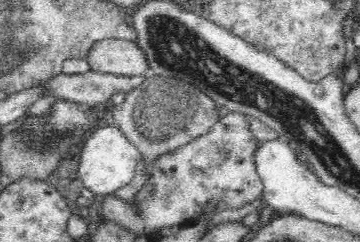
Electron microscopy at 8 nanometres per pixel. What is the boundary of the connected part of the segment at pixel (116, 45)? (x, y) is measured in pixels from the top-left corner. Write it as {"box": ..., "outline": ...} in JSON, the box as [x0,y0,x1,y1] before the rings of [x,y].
{"box":[86,38,150,76],"outline":[[[106,38],[96,42],[86,61],[90,70],[125,76],[148,76],[150,66],[138,43]]]}

